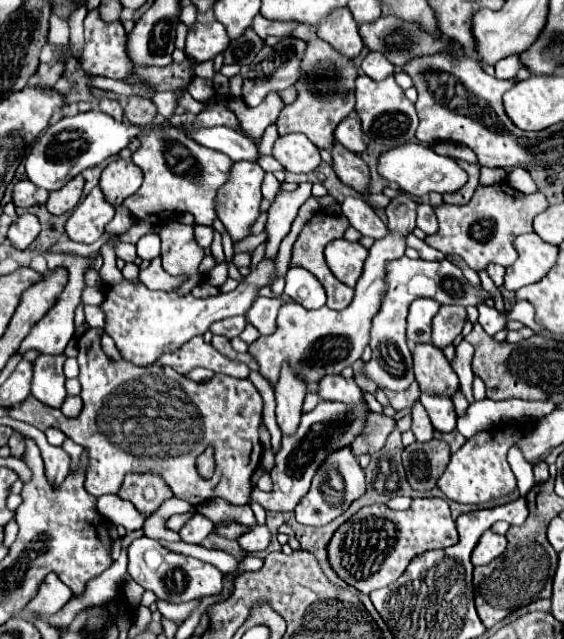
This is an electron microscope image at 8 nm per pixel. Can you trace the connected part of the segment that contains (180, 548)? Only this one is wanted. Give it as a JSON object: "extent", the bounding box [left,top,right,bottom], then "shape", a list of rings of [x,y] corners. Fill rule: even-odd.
{"extent":[160,541,242,575],"shape":[[[160,541],[164,547],[170,547],[172,551],[176,553],[184,553],[184,555],[192,555],[204,563],[210,563],[214,565],[216,569],[220,569],[224,575],[236,575],[238,573],[238,567],[240,567],[240,561],[242,559],[236,559],[234,555],[226,553],[226,551],[210,551],[210,549],[204,549],[204,547],[198,547],[198,545],[190,545],[190,543],[168,543],[168,541]]]}

